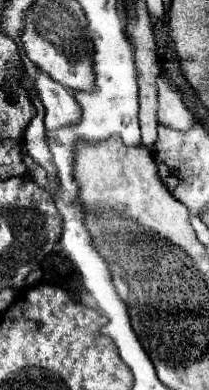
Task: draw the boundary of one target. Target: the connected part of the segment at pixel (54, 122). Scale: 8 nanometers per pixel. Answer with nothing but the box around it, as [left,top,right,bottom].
[35,72,81,130]

